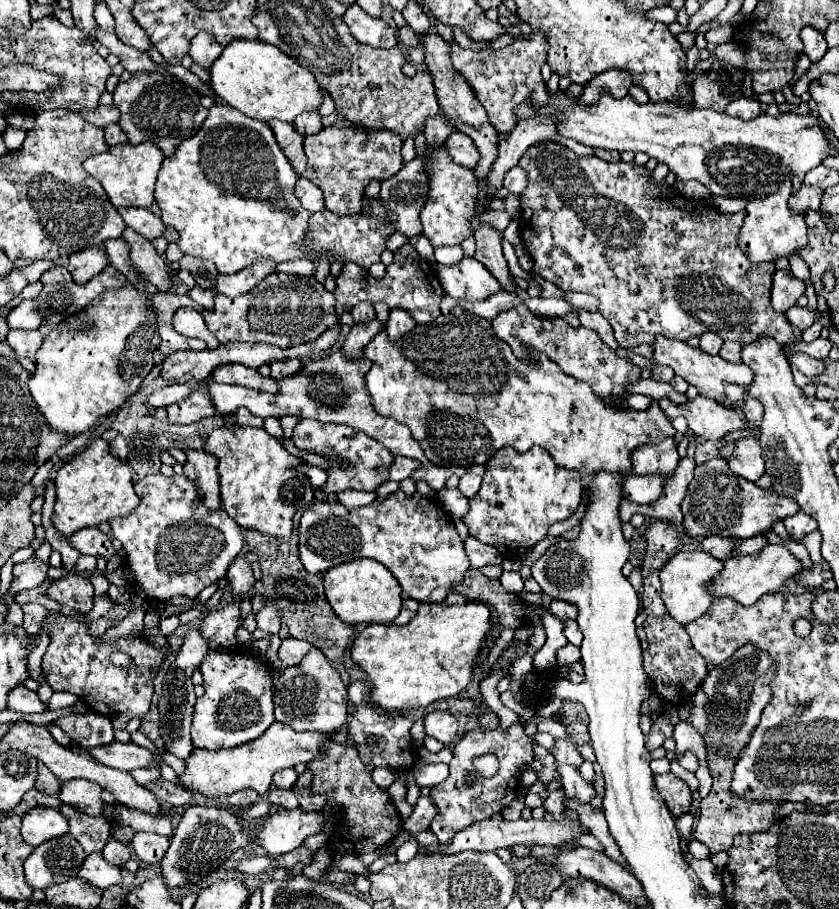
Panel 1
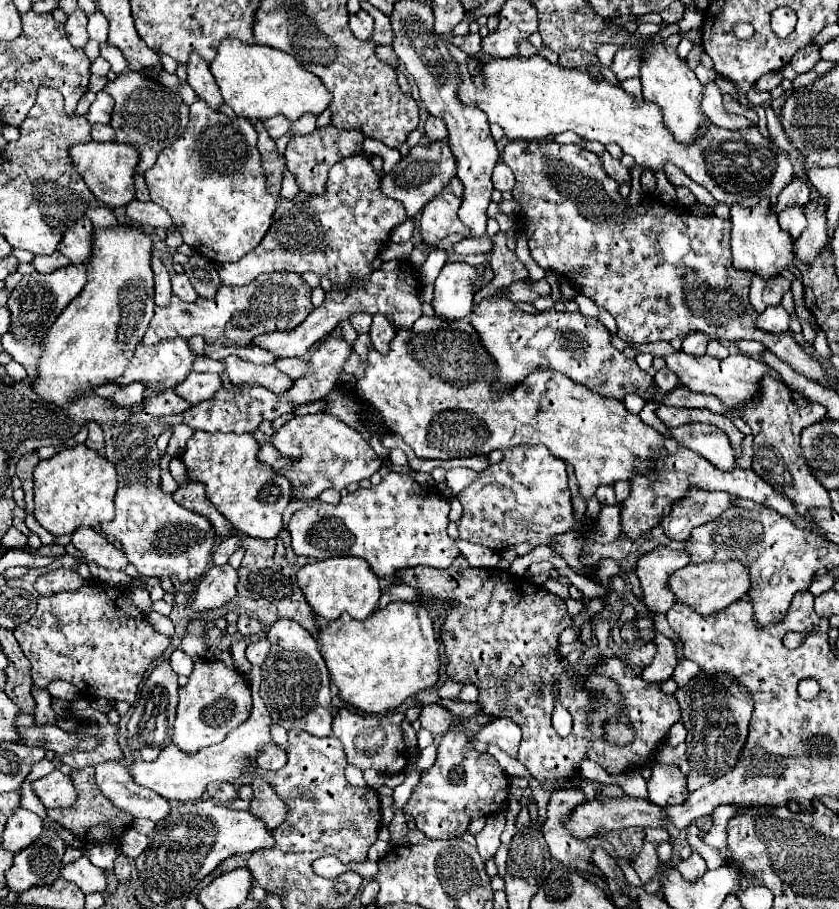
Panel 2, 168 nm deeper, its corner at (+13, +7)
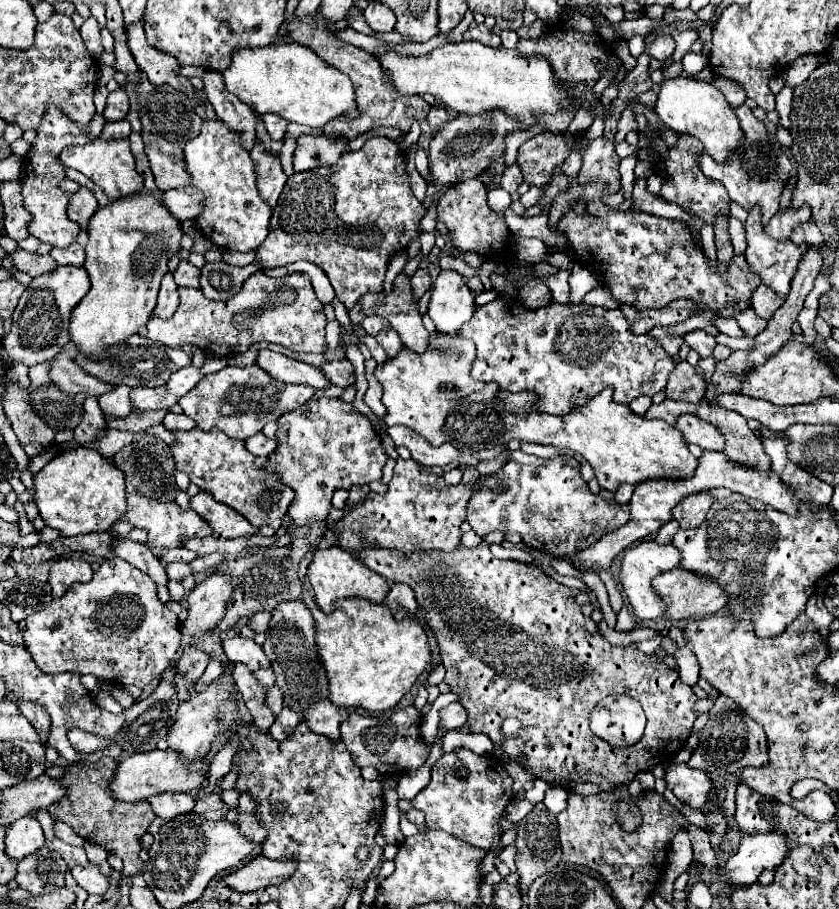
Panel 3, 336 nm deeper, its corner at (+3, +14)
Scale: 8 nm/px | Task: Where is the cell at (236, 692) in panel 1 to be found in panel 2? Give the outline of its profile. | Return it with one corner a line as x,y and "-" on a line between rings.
201,659
195,663
193,673
189,675
189,683
179,689
173,743
185,753
195,753
207,745
215,745
223,741
229,731
247,721
251,709
253,699
249,683
235,667
227,667
219,659

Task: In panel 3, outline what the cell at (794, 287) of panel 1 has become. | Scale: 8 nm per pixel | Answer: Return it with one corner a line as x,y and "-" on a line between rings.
759,284
755,290
753,290
753,296
751,296
751,310
763,318
763,320
771,320
773,312
777,308
783,306
783,298
779,298
773,290
769,290
769,286
765,284

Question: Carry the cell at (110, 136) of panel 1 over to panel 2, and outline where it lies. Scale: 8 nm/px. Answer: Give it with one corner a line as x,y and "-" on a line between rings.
93,125
91,137
93,137
93,141
113,141
115,133
113,133
111,125

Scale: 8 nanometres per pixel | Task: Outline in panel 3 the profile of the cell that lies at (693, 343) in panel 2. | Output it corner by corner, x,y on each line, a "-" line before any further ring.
703,330
689,332
689,334
685,334
683,340
685,340
685,344
687,344
689,348
693,348
693,350
699,354
699,358
707,358
707,356
711,356
713,346
715,346
715,338
713,338
711,334
703,332

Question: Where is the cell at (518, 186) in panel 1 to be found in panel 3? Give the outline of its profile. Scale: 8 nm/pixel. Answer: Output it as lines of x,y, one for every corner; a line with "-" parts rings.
513,164
513,166
509,166
509,168
505,168
505,172
503,172
503,176
501,176
501,188
503,190
507,190
509,194
513,194
513,192
517,192
517,188
519,188
519,184
523,182
523,174
521,174
521,168
517,166
517,164

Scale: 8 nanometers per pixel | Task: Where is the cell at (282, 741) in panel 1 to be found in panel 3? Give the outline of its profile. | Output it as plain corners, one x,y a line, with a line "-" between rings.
151,750
145,754
133,754
129,758
123,758
117,762
117,770
109,782
111,796
119,802
141,802
155,794
165,792
191,792
199,790
201,782
207,778
209,764
205,760
197,760
191,764
181,764
179,756
173,754
173,750

